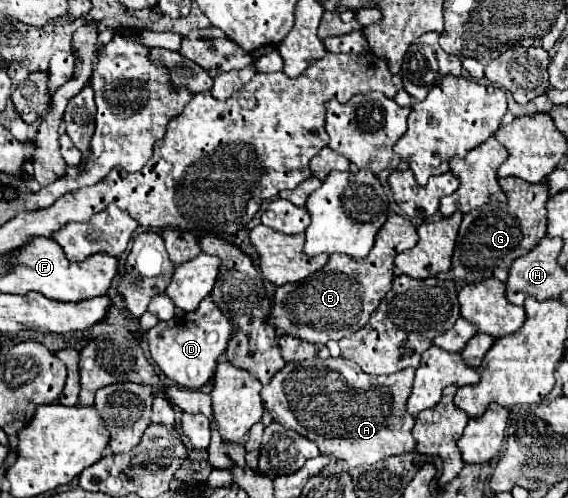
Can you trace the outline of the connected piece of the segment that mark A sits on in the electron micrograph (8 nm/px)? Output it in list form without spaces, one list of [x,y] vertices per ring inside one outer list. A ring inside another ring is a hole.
[[[345,358],[319,360],[319,362],[325,362],[327,368],[321,368],[319,362],[311,362],[311,364],[307,360],[303,362],[305,364],[299,362],[299,368],[297,368],[297,362],[287,362],[283,370],[277,372],[271,378],[271,382],[261,390],[263,404],[271,412],[275,422],[281,422],[285,428],[297,430],[301,436],[315,442],[323,454],[333,454],[335,458],[343,460],[349,468],[355,468],[361,464],[375,464],[389,456],[415,450],[417,442],[411,436],[415,418],[405,408],[405,402],[413,388],[413,378],[415,378],[413,368],[401,370],[397,374],[387,374],[387,376],[371,376],[371,374],[365,374],[357,364]]]

